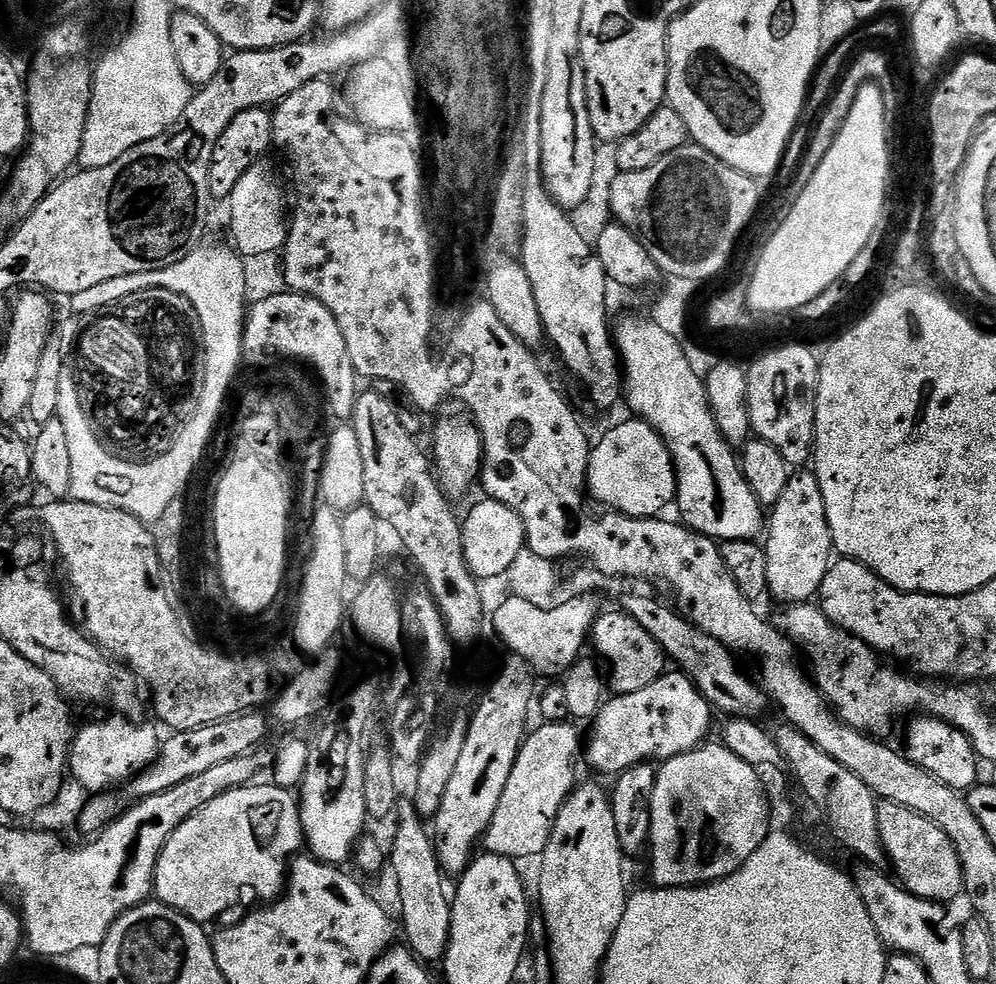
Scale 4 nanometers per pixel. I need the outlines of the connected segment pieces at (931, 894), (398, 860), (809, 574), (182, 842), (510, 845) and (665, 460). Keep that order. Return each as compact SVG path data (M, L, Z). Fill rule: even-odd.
M879 801L876 806L878 830L882 838L884 853L888 855L888 864L895 879L910 894L923 900L949 902L956 895L964 892L964 875L956 848L922 814L914 814L914 810L906 810L906 806L898 806L894 802Z
M411 793L399 795L394 813L398 826L388 850L388 868L393 872L398 886L398 900L402 916L402 934L405 943L425 963L441 961L448 948L449 928L452 925L452 907L442 879L444 874L437 862L435 843L417 812L415 797Z
M796 470L789 475L782 498L771 505L767 536L768 544L765 543L763 549L770 596L781 600L784 606L811 601L819 593L822 578L826 578L834 560L830 522L826 522L826 502L822 502L822 486L818 486L815 471Z
M253 782L242 788L226 790L226 794L218 794L214 802L206 802L202 810L186 818L186 822L170 834L156 863L154 896L159 903L189 916L201 926L208 926L211 920L230 911L243 892L272 892L285 883L290 858L301 855L306 844L300 801L289 789L280 788L275 782L260 783Z
M544 722L540 726L536 729L533 727L520 743L514 758L514 770L510 770L510 778L506 781L506 790L502 790L498 810L494 810L494 818L482 837L485 853L517 862L528 860L531 856L543 856L554 822L577 787L577 725L572 722Z
M631 418L616 424L600 441L593 443L588 457L588 490L597 505L627 516L656 518L669 503L676 499L676 466L672 463L672 452L660 433L651 428L645 420Z

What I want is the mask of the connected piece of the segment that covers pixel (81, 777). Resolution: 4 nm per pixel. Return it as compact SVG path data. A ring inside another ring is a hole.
M108 716L105 720L86 725L81 732L79 729L70 749L71 775L90 794L104 794L116 790L112 788L118 787L120 783L123 785L131 781L137 772L143 772L160 757L161 729L155 723L152 724L135 724L124 716Z

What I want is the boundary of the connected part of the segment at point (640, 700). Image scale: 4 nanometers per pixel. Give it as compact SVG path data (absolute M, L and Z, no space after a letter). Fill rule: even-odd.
M679 670L665 671L664 675L650 682L650 686L634 690L634 694L613 695L596 713L590 724L592 737L588 740L588 764L600 772L605 772L609 778L615 778L639 764L669 760L678 754L701 747L709 739L712 716L714 717L712 705L694 687L691 678Z

